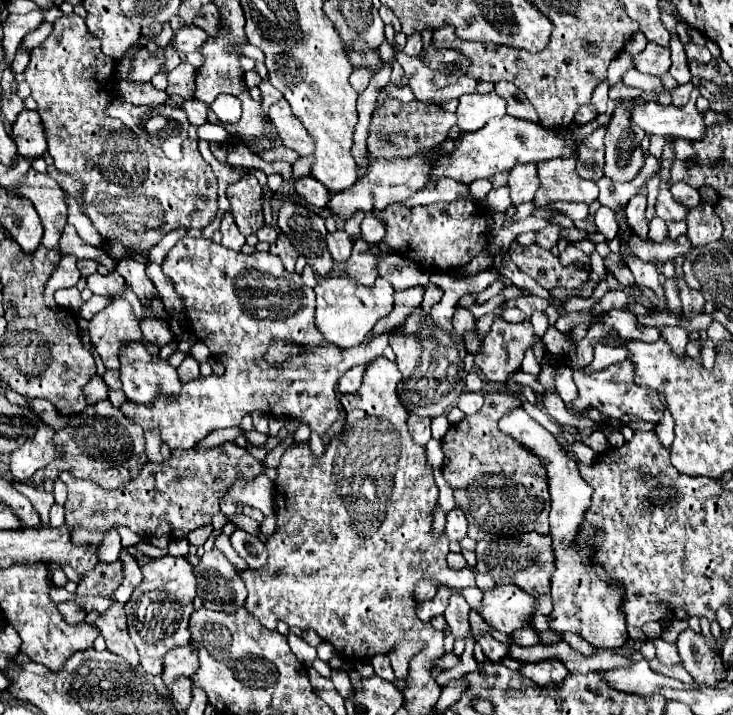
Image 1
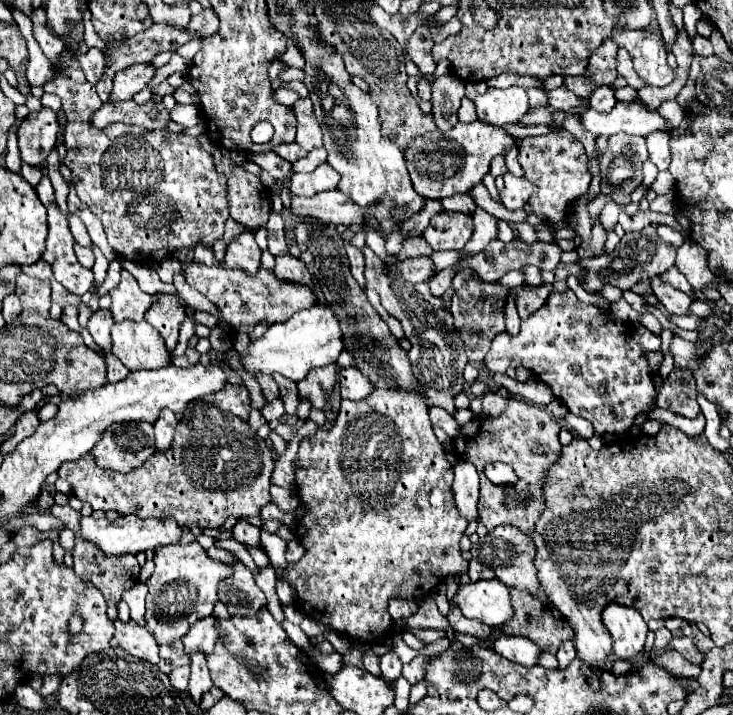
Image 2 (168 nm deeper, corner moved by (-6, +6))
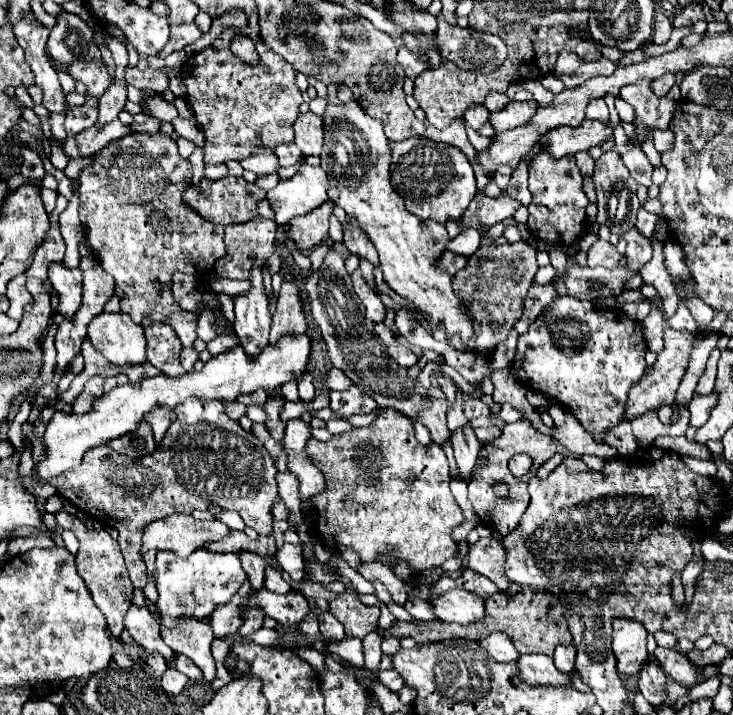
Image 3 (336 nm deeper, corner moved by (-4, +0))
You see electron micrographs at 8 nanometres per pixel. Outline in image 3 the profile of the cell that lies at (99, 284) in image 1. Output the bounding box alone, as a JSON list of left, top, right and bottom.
[48,262,82,318]

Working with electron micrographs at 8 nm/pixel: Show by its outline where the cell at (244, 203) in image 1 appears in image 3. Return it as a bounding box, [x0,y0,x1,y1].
[186,176,266,226]

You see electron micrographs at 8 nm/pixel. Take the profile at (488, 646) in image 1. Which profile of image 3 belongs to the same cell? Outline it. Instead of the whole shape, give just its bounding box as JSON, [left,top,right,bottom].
[518,654,568,686]

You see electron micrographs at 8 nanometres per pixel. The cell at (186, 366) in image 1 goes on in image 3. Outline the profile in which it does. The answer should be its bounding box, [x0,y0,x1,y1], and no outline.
[180,348,198,370]

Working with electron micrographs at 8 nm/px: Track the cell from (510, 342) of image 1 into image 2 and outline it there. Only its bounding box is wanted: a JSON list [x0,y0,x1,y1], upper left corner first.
[484,288,656,434]

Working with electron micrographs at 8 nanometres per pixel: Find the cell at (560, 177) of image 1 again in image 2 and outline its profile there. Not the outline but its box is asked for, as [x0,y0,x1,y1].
[518,130,592,224]

